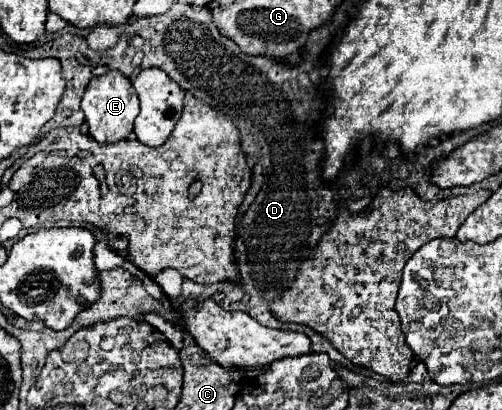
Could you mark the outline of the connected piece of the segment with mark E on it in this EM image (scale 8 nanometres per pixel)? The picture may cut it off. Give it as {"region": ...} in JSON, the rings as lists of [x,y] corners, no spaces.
{"region":[[[109,72],[89,82],[81,108],[85,112],[85,122],[89,124],[89,134],[101,144],[111,144],[125,140],[133,132],[133,122],[139,114],[139,98],[135,96],[129,78],[125,78],[121,72]]]}

